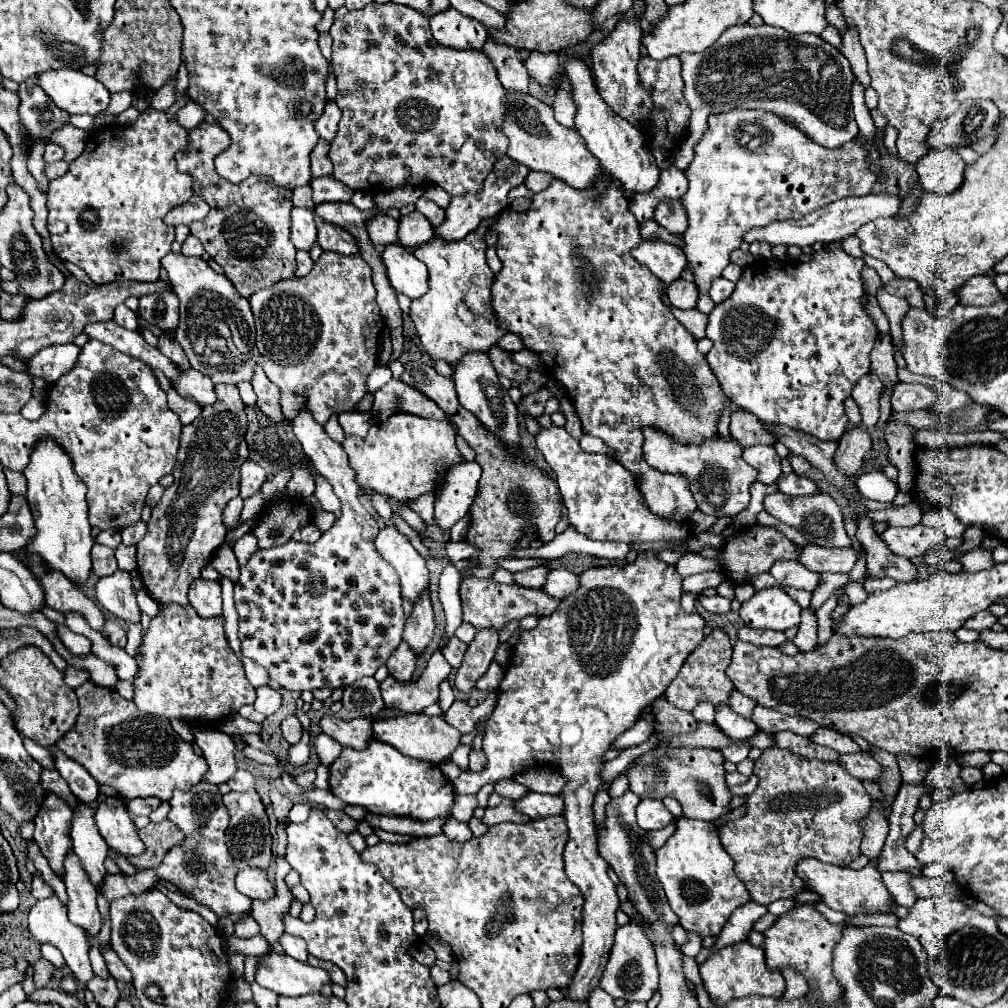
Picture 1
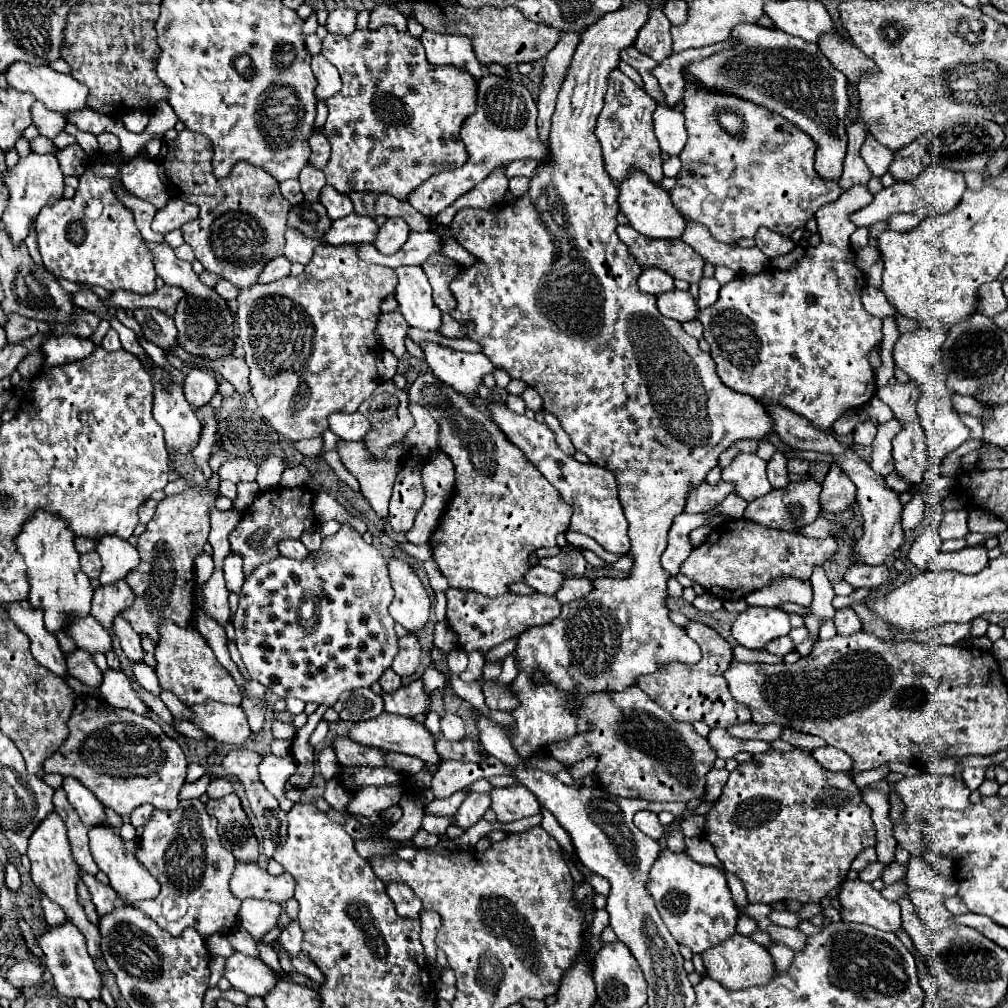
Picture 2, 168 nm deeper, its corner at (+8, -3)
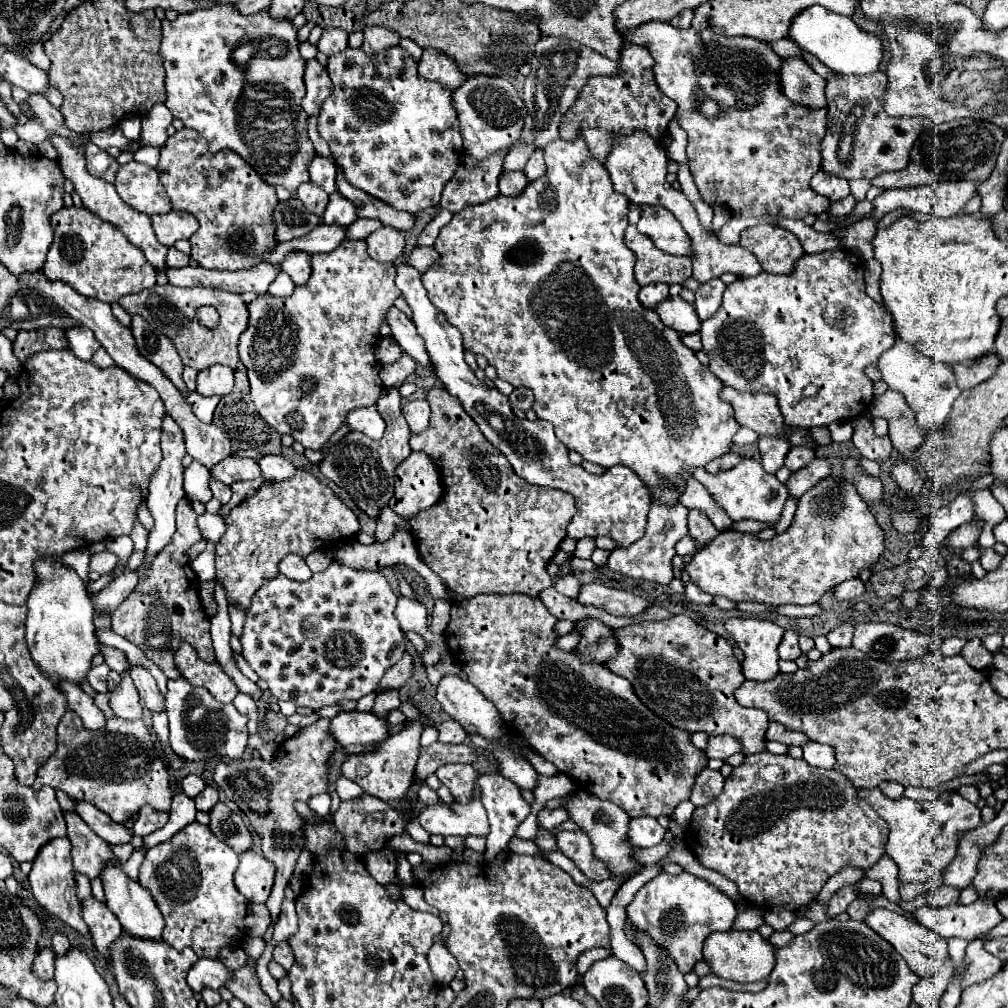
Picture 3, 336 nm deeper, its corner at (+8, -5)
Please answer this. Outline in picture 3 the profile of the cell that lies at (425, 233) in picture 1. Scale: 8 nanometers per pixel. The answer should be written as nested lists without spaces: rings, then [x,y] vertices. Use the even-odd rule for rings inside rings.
[[[382,226],[366,238],[368,254],[378,262],[394,262],[404,250],[404,236],[398,228]]]

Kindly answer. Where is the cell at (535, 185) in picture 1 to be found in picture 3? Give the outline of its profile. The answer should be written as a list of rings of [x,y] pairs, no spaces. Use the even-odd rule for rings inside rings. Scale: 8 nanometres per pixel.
[[[502,172],[500,176],[500,194],[518,196],[528,186],[524,172]]]

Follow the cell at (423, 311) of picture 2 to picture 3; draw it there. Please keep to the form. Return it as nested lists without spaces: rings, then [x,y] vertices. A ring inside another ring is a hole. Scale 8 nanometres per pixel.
[[[396,262],[396,286],[402,290],[404,300],[412,308],[412,322],[418,334],[426,342],[426,350],[434,362],[434,374],[438,380],[444,382],[444,388],[456,396],[472,420],[480,426],[482,434],[488,442],[500,450],[508,462],[512,464],[514,472],[532,482],[536,486],[552,486],[568,492],[576,500],[576,516],[568,526],[568,536],[574,540],[580,538],[594,538],[594,536],[608,536],[616,542],[616,548],[628,548],[636,540],[640,540],[646,532],[648,510],[650,510],[650,494],[640,478],[622,464],[608,468],[604,474],[590,474],[582,466],[576,466],[568,460],[568,448],[556,438],[554,426],[544,420],[520,420],[514,416],[508,396],[500,394],[494,386],[486,386],[480,382],[474,372],[464,362],[464,348],[462,348],[462,334],[456,330],[442,312],[428,300],[426,288],[422,286],[422,274],[412,268],[408,262]]]

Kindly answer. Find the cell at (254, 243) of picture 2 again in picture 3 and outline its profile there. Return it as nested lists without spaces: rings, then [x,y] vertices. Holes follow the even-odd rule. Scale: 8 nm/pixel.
[[[188,128],[178,130],[174,136],[170,136],[160,150],[160,162],[156,166],[160,174],[160,182],[166,188],[172,208],[174,210],[188,210],[194,214],[200,222],[198,232],[190,236],[192,252],[190,258],[196,260],[200,266],[210,270],[242,270],[252,268],[254,264],[260,264],[264,260],[264,254],[272,252],[276,248],[276,224],[272,220],[274,208],[278,204],[276,188],[260,178],[256,170],[250,168],[248,162],[244,162],[234,152],[208,152],[208,146],[198,136],[198,132],[192,132]]]

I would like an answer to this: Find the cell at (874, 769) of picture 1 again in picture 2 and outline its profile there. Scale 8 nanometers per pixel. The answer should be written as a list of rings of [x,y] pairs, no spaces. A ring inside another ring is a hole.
[[[820,746],[816,750],[812,750],[812,756],[826,768],[832,772],[850,772],[852,770],[852,758],[848,758],[846,752],[834,748],[834,746]]]

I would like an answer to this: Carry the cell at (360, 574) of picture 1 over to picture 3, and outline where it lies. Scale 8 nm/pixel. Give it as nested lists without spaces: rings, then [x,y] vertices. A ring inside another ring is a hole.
[[[332,560],[326,570],[316,572],[306,582],[296,582],[278,574],[276,578],[266,580],[252,596],[240,636],[242,656],[278,700],[292,702],[294,706],[308,706],[312,710],[340,704],[346,698],[358,700],[376,690],[380,678],[406,650],[406,638],[394,618],[396,600],[398,596],[380,570],[356,570],[338,560]],[[308,624],[312,624],[312,630],[306,630]]]

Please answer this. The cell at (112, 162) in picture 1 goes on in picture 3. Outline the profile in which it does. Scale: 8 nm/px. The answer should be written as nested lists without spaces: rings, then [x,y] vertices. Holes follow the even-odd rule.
[[[70,206],[52,214],[54,242],[44,262],[44,276],[72,286],[82,296],[102,302],[118,302],[124,294],[136,294],[156,284],[156,270],[144,260],[144,254],[110,222],[98,218],[88,208]]]

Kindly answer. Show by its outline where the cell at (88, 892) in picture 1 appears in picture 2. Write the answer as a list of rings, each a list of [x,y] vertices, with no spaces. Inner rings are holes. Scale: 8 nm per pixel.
[[[66,920],[66,924],[56,926],[56,928],[48,928],[42,936],[36,938],[37,944],[40,944],[42,952],[44,952],[44,966],[50,970],[52,980],[54,980],[54,988],[60,996],[66,998],[82,998],[86,1002],[90,1000],[100,1000],[100,990],[102,990],[102,978],[98,974],[98,970],[94,968],[94,960],[90,958],[88,950],[86,950],[86,940],[80,934],[80,930]]]

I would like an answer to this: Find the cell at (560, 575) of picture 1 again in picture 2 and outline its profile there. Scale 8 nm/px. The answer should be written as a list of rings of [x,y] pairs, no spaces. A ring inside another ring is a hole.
[[[566,578],[564,586],[556,592],[556,598],[560,604],[568,604],[568,602],[578,600],[584,594],[592,592],[592,588],[594,588],[594,584],[588,578]]]

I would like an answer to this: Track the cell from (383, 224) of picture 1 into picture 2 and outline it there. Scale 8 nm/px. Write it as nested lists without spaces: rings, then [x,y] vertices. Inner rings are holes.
[[[350,214],[344,218],[338,218],[332,222],[332,230],[320,238],[322,242],[330,246],[340,246],[340,244],[364,244],[364,242],[374,242],[378,234],[378,224],[372,218],[362,218],[358,214]]]

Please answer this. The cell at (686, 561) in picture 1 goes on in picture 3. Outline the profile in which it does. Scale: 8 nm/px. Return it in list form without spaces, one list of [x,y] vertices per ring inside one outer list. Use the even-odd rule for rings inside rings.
[[[826,478],[810,488],[800,500],[794,514],[792,526],[772,540],[760,540],[756,534],[736,532],[732,528],[722,530],[710,544],[696,550],[692,560],[686,564],[690,580],[712,596],[724,596],[732,602],[766,602],[766,604],[814,604],[822,594],[836,584],[858,576],[866,566],[872,566],[884,550],[884,534],[878,528],[868,504],[858,492],[842,478]]]

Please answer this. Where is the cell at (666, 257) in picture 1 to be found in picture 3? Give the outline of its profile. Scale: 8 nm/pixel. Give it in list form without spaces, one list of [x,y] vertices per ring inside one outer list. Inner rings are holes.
[[[648,284],[644,288],[640,288],[640,302],[646,306],[646,308],[654,308],[660,300],[668,298],[668,284]]]

